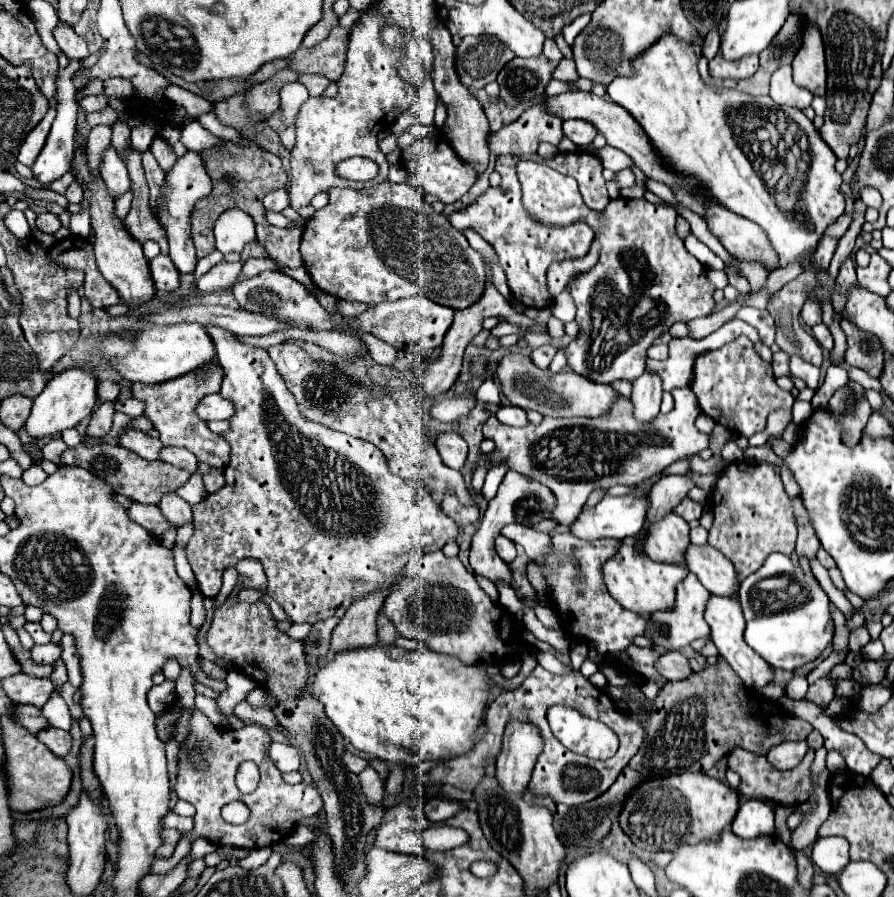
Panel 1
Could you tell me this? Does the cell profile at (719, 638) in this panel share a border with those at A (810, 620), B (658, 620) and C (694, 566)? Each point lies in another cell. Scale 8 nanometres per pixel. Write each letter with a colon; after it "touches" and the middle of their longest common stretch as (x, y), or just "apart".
A: touches (750, 645)
B: touches (705, 618)
C: touches (724, 596)

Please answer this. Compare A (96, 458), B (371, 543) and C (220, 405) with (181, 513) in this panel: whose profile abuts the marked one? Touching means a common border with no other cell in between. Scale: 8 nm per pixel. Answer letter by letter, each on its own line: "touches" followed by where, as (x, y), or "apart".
A: touches (163, 495)
B: touches (192, 512)
C: apart

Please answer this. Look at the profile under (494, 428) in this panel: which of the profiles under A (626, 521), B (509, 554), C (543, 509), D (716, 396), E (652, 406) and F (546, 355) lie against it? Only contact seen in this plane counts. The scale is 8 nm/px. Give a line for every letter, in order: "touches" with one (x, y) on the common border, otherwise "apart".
A: touches (577, 516)
B: apart
C: touches (540, 482)
D: touches (696, 399)
E: touches (635, 417)
F: apart

